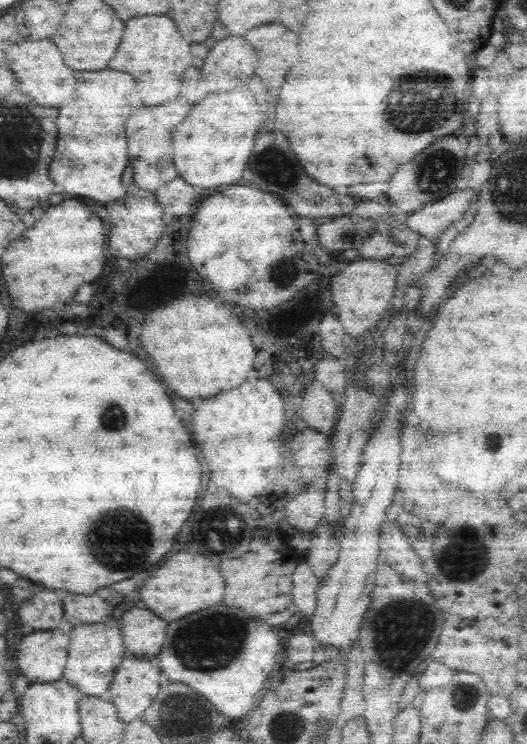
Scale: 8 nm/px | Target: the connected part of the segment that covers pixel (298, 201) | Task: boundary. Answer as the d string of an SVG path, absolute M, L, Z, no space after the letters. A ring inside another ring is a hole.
M258 134L256 136L256 150L250 156L248 170L252 170L252 184L260 190L266 190L270 194L276 194L280 200L284 200L288 206L292 206L300 216L310 216L310 219L327 217L334 218L353 213L356 208L358 197L351 197L344 190L334 194L332 188L320 186L314 180L310 180L294 152L290 150L290 144L286 136L278 134Z

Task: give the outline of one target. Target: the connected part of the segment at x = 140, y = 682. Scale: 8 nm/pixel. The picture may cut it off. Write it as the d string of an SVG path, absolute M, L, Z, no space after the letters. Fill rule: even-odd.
M124 658L106 693L123 723L141 719L156 700L162 684L162 670L142 658Z

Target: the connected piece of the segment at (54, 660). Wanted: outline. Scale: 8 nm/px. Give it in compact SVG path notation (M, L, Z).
M36 630L23 636L12 663L32 683L56 682L62 678L68 657L70 637L60 630Z

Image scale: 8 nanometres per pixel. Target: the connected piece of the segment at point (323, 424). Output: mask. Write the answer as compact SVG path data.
M312 381L304 390L299 416L307 422L307 428L312 427L320 433L331 435L339 419L340 405L318 381Z

